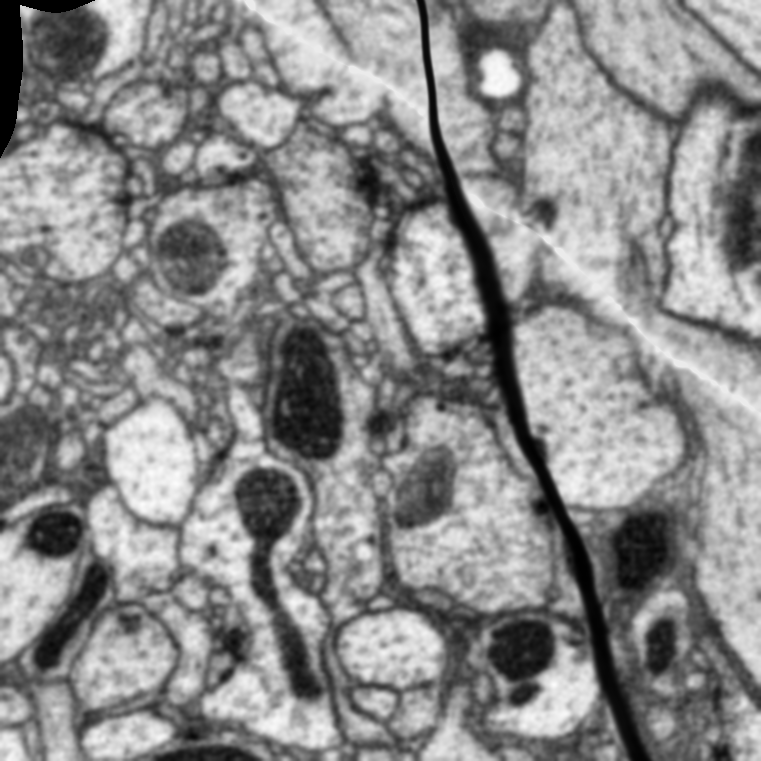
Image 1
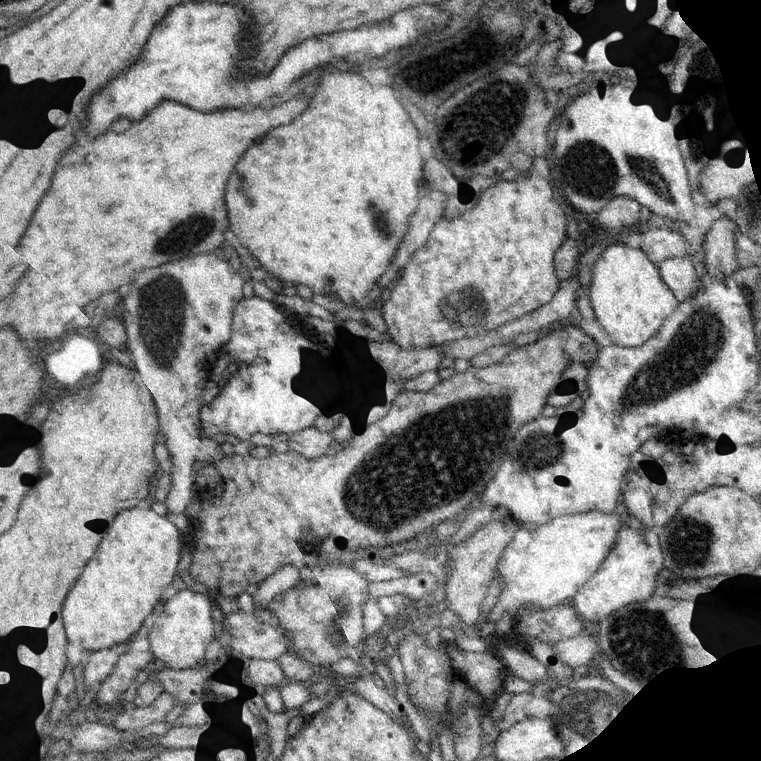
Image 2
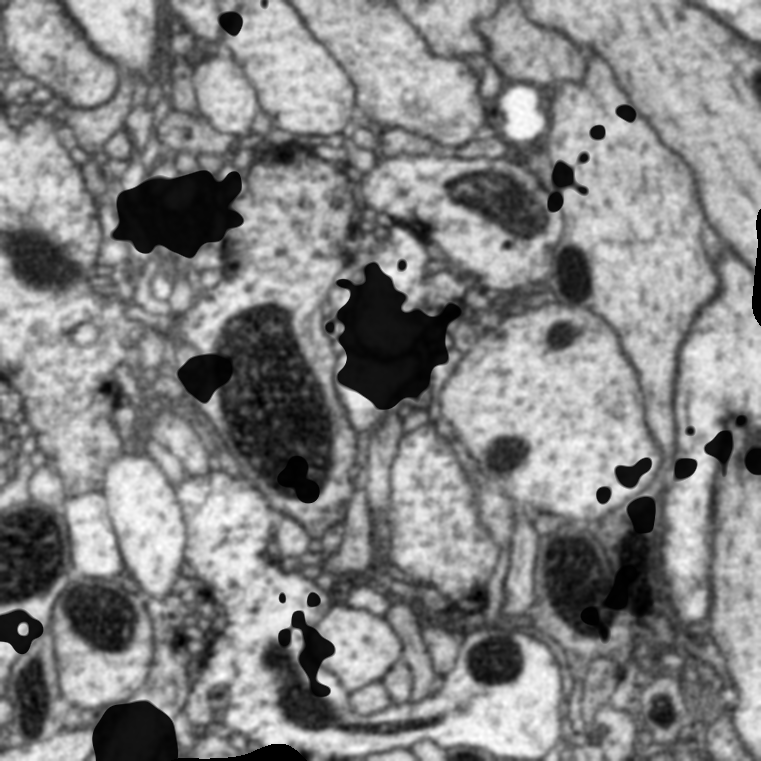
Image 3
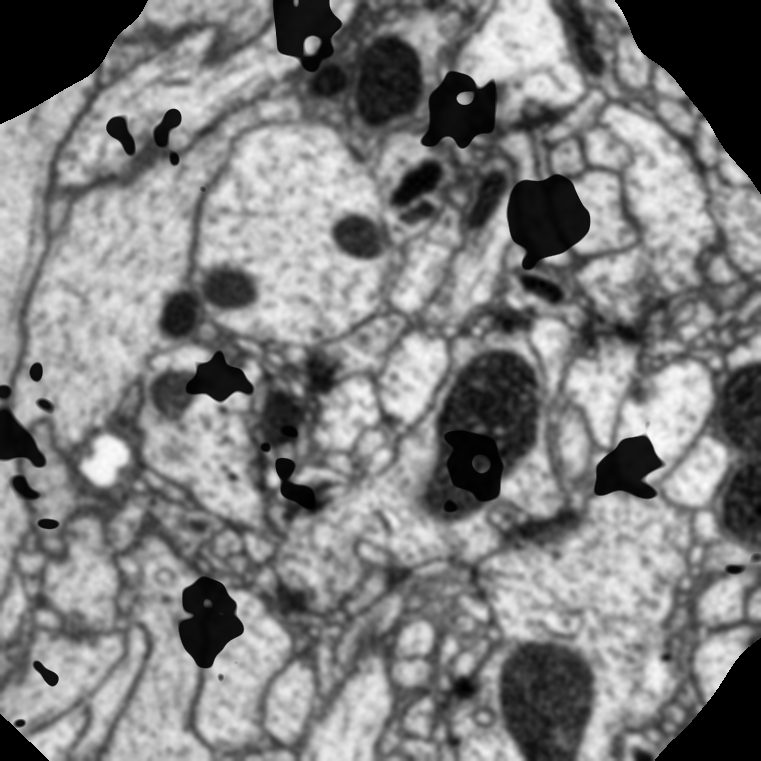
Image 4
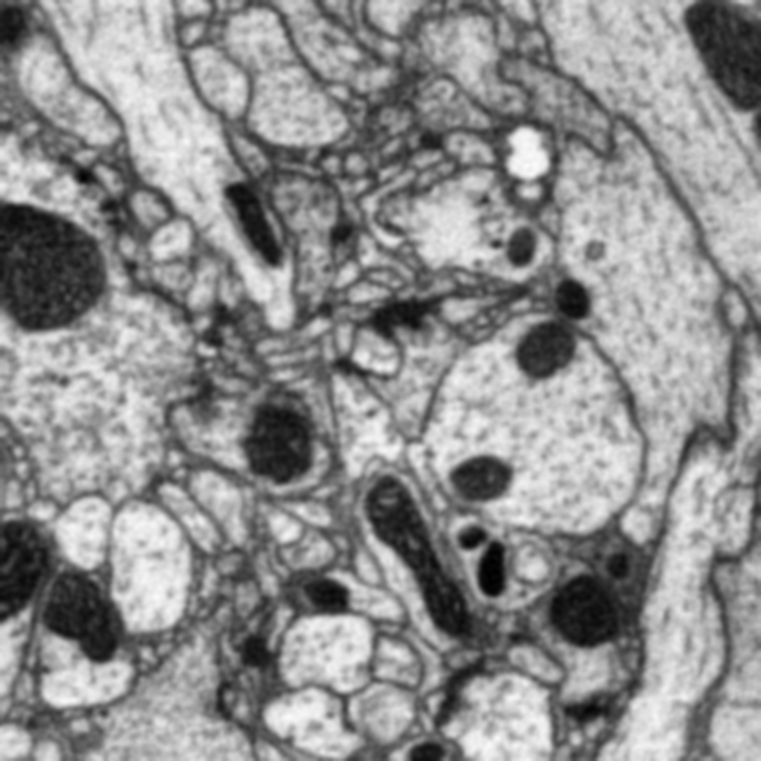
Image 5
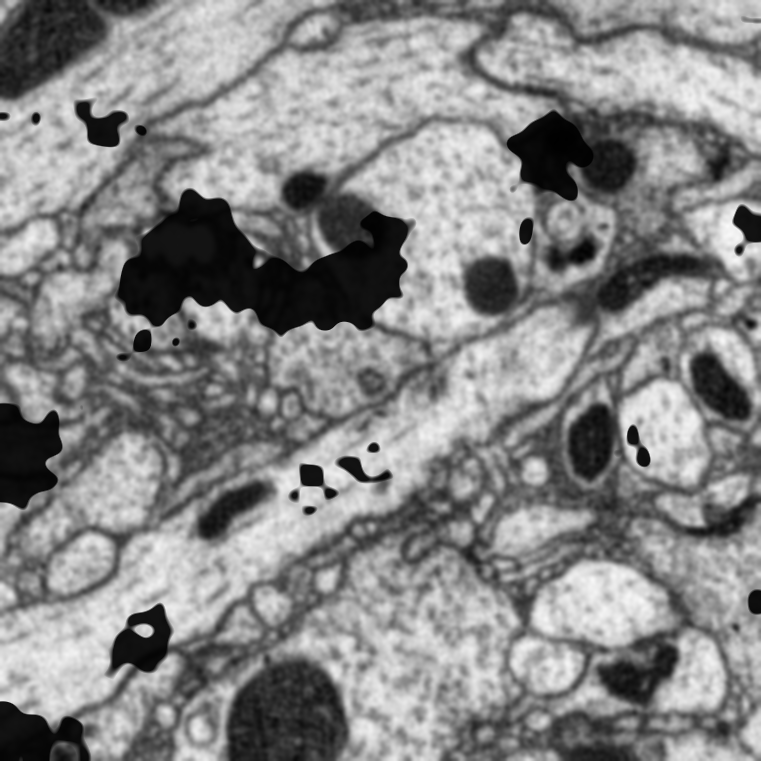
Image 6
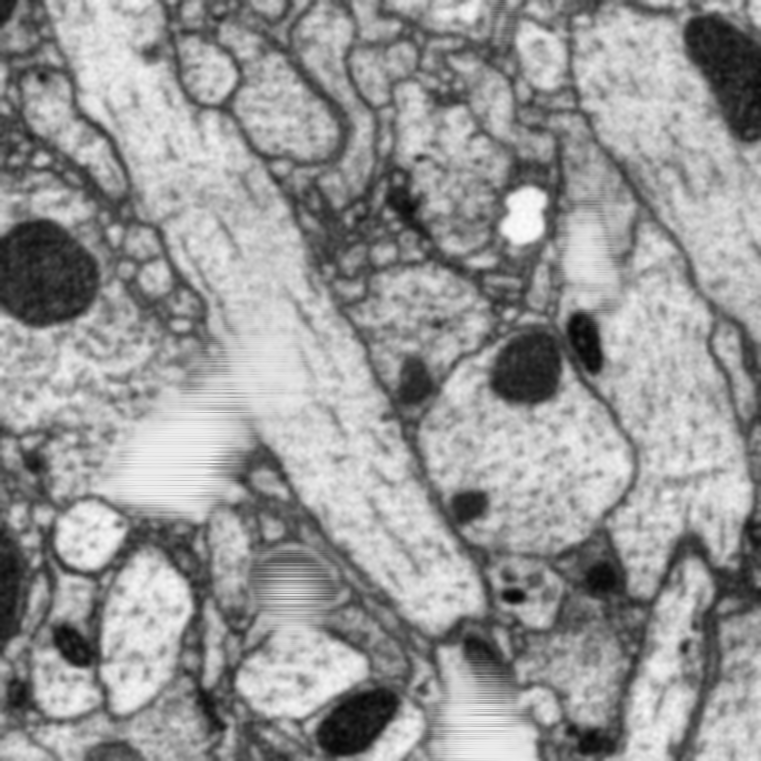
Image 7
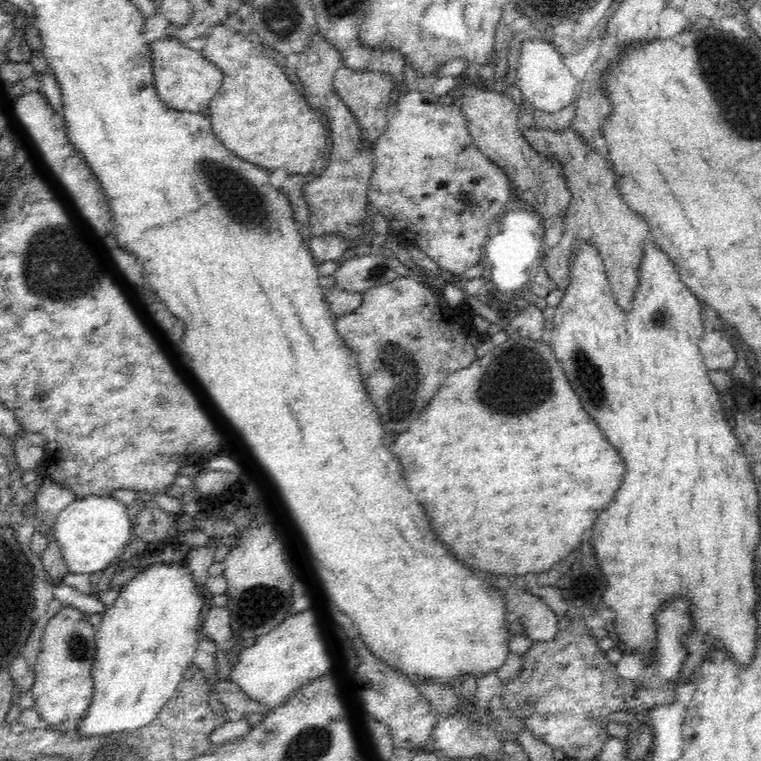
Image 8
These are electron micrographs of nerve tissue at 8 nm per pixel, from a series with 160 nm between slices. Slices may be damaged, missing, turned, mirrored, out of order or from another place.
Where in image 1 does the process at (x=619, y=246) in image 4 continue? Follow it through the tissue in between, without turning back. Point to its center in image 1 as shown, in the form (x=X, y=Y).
(x=400, y=649)

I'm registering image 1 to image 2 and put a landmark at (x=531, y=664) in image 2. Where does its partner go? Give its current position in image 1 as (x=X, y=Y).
(x=63, y=430)

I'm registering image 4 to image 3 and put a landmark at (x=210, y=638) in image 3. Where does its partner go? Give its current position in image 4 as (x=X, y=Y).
(x=682, y=312)

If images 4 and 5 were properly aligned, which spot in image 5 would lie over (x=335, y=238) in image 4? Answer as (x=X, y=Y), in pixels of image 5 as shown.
(x=512, y=452)

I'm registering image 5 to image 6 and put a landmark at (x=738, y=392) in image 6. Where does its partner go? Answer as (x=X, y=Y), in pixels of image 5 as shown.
(x=352, y=737)

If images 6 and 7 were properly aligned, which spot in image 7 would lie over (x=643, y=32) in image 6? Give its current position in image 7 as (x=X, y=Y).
(x=716, y=659)

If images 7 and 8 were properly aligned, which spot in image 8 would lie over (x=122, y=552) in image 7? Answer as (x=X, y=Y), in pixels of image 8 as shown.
(x=134, y=546)

